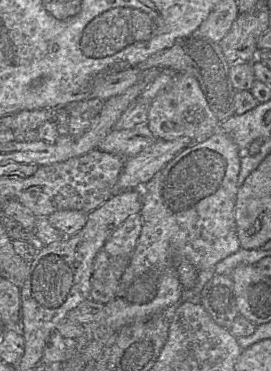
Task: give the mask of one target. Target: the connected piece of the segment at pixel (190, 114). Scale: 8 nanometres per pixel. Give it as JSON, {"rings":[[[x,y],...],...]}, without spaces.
{"rings":[[[176,73],[171,84],[151,102],[147,125],[157,139],[172,141],[189,137],[196,143],[211,137],[220,123],[208,106],[198,80],[190,74]]]}

